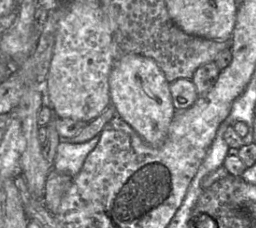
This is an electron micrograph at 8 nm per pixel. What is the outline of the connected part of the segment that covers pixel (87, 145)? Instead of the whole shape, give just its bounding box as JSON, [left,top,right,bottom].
[53,134,100,179]

